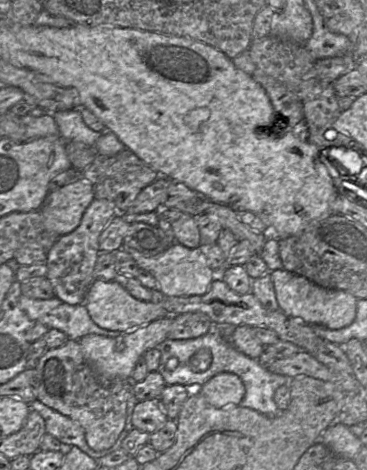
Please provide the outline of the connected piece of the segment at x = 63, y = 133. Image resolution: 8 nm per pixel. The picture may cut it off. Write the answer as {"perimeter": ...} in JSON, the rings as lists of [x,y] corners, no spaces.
{"perimeter":[[[79,109],[53,113],[53,118],[58,126],[60,137],[64,141],[78,141],[95,147],[100,132],[91,130],[83,121]]]}

